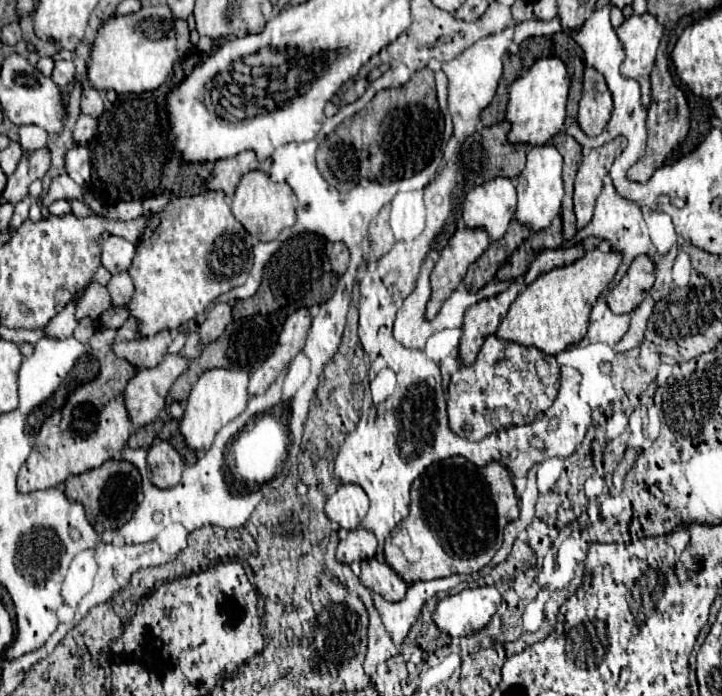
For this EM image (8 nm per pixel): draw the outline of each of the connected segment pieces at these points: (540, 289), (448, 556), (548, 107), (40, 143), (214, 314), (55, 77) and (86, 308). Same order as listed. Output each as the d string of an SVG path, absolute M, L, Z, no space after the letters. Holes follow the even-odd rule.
M591 249L579 261L565 267L557 267L545 275L539 275L511 303L495 335L499 339L513 341L523 347L535 345L539 351L551 357L559 355L561 351L579 343L585 337L591 307L615 277L619 263L621 263L619 253L615 251L601 253L599 249Z
M451 457L451 459L447 461L447 463L441 463L441 465L435 465L435 469L431 469L431 471L425 471L425 473L423 473L423 475L421 475L419 479L415 479L415 481L413 481L413 485L411 485L411 507L409 507L409 517L407 517L407 519L405 519L403 523L397 525L397 527L395 527L395 529L393 529L393 531L391 532L390 536L386 539L385 561L389 563L389 567L393 567L393 571L397 571L397 575L401 575L401 579L405 579L405 583L407 583L407 585L411 585L411 583L415 583L415 581L429 581L429 579L441 579L441 577L449 577L449 575L457 575L457 573L467 573L467 575L471 575L471 573L477 573L477 571L481 571L483 567L487 567L487 565L491 563L491 559L495 557L495 537L497 537L497 549L499 549L499 547L501 547L501 543L503 543L503 529L505 529L505 525L507 525L507 523L511 523L511 521L515 521L517 517L519 517L519 499L517 499L517 495L515 495L515 487L513 487L513 483L511 483L511 477L509 477L509 471L507 471L507 469L505 469L505 467L501 465L501 463L495 463L495 461L493 461L493 463L485 465L483 469L479 469L479 467L475 467L475 465L471 463L471 461L467 461L467 459L463 459L463 457ZM402 532L408 535L408 540L405 540L405 542L408 543L406 544L406 546L407 545L411 546L411 548L413 549L411 550L410 548L410 551L411 552L418 551L418 553L420 553L420 557L418 558L418 560L408 558L408 553L405 553L404 550L402 550L403 547L392 542L392 536L394 536L395 533L399 535L399 533Z
M557 57L535 61L535 65L525 75L515 79L509 89L509 105L507 105L507 121L511 123L511 131L507 135L509 143L525 143L533 147L549 143L563 127L567 89L569 89L569 75L565 63Z
M23 125L21 127L21 147L25 151L35 151L35 149L45 149L47 147L47 131L37 127L37 125Z
M215 303L213 309L207 313L207 319L199 327L199 337L203 345L209 345L215 341L231 321L231 307L227 303Z
M58 60L54 62L52 80L60 87L65 87L74 78L75 65L72 61Z
M91 283L87 287L87 291L83 293L83 297L79 299L77 303L77 321L85 319L85 317L91 317L91 319L97 319L103 311L107 311L111 307L111 297L109 297L109 291L99 285L99 283Z

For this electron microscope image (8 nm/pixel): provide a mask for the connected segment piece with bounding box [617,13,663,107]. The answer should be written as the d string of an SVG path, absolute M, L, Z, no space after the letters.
M649 13L633 15L617 29L617 35L625 47L621 75L625 79L635 79L641 85L641 103L643 107L649 107L649 73L655 65L655 51L661 41L663 27Z

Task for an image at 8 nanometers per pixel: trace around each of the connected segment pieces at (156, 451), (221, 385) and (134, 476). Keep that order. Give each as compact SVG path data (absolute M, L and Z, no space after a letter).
M157 439L149 447L147 465L151 473L151 483L159 489L175 487L183 473L183 461L179 453L167 441L161 441L161 439Z
M211 369L205 371L199 381L193 385L187 405L185 405L185 415L179 423L181 435L187 443L187 447L195 451L207 451L213 443L213 437L221 427L225 427L229 421L239 417L245 407L247 407L247 383L249 375L247 371L229 371L229 369Z
M107 461L97 469L91 469L83 475L73 475L65 481L67 499L73 499L75 503L81 503L85 507L85 515L97 533L107 529L119 529L129 521L133 509L137 507L139 489L141 489L139 471L135 471L131 465L123 461Z

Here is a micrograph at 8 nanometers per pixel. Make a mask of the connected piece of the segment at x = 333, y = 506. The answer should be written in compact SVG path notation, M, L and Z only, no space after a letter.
M341 485L325 505L325 515L337 523L341 529L357 529L361 519L369 509L369 499L365 491L357 485Z

